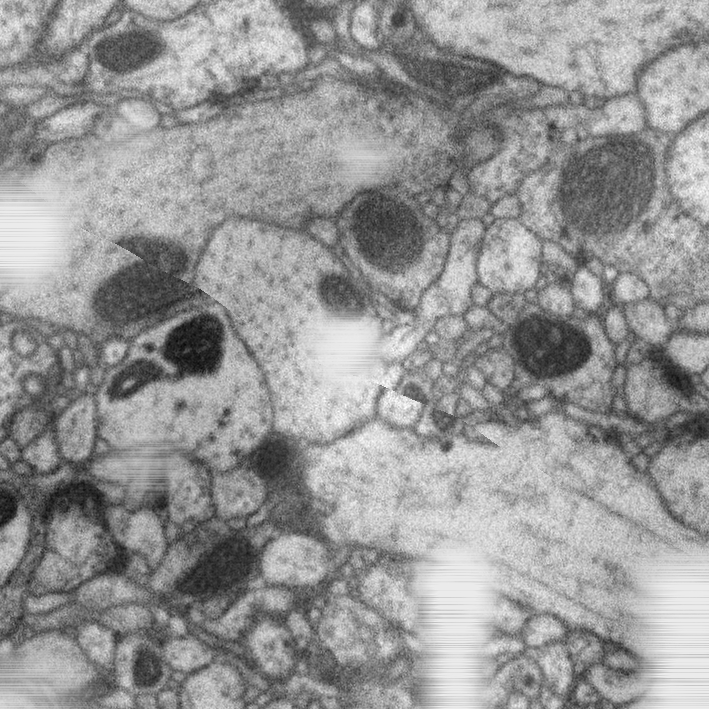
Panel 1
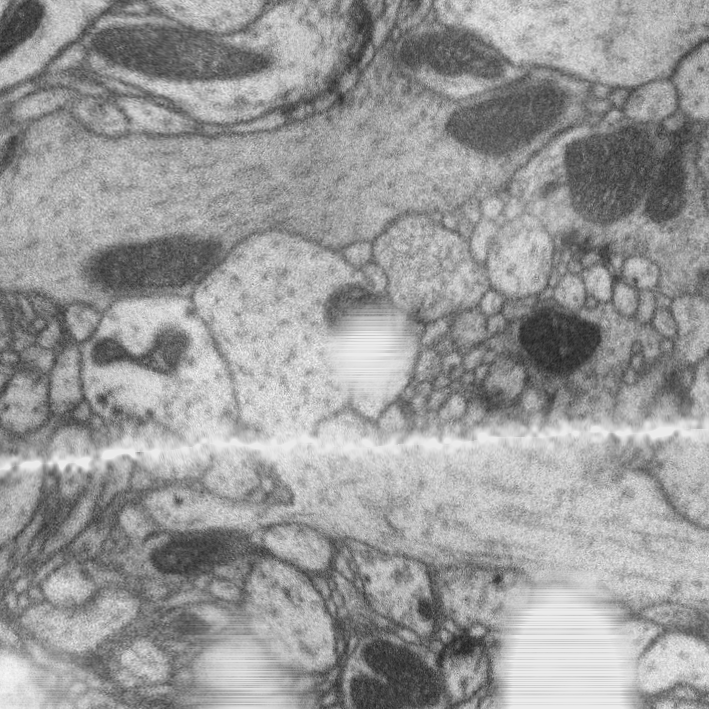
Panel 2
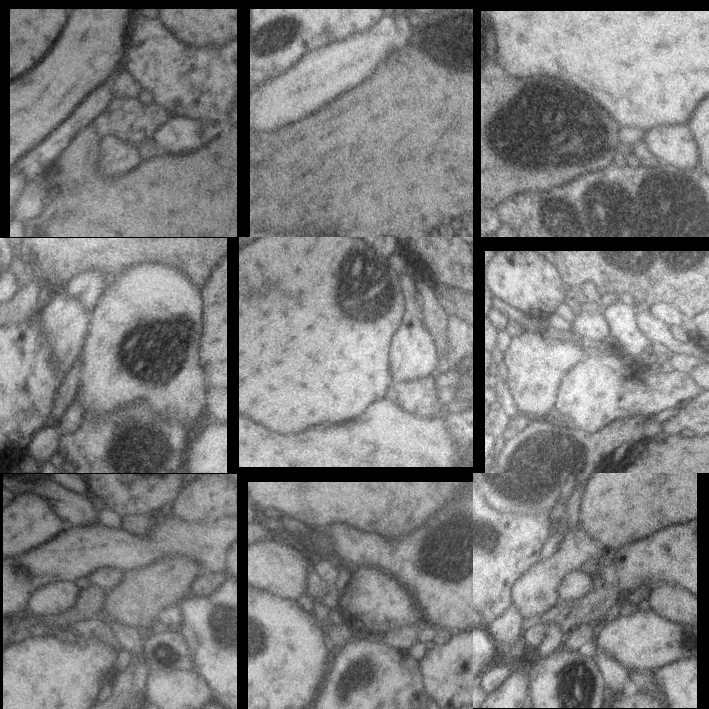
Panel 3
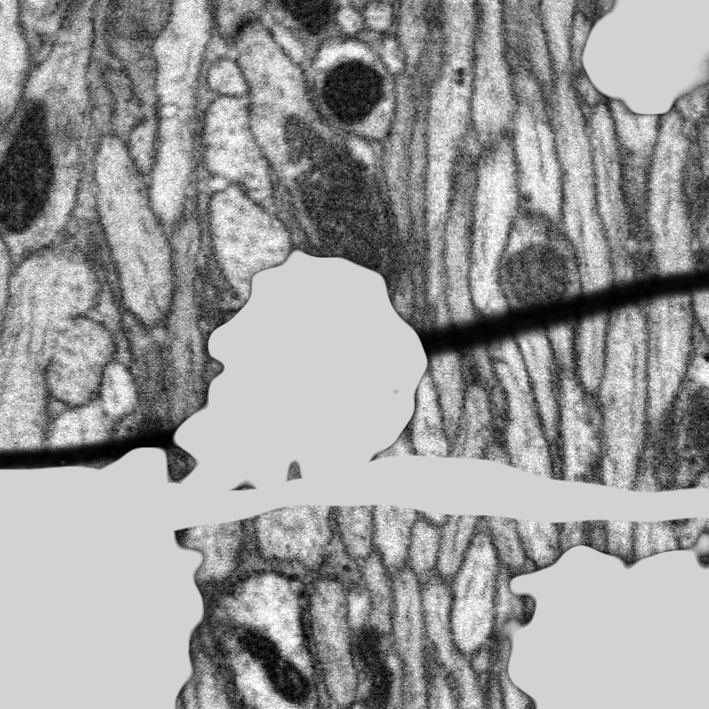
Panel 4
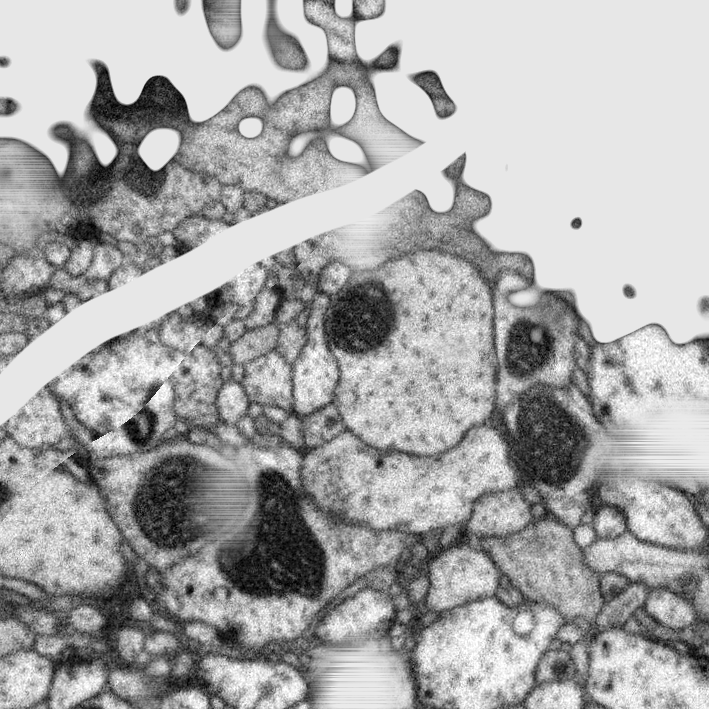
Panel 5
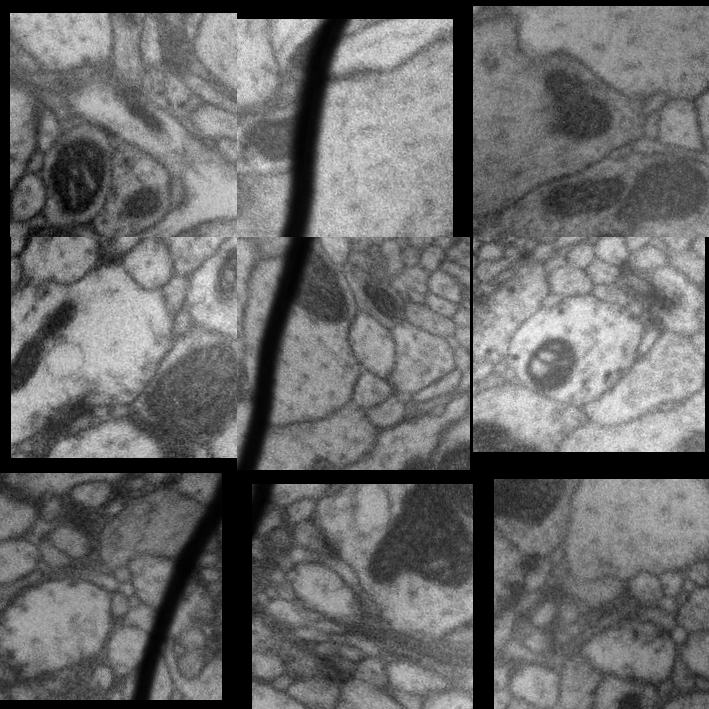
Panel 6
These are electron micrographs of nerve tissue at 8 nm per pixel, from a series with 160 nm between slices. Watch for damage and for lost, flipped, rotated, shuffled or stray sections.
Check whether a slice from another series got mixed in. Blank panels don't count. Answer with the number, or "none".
4

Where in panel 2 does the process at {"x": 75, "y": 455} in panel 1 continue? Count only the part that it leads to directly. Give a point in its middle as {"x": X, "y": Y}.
{"x": 65, "y": 391}

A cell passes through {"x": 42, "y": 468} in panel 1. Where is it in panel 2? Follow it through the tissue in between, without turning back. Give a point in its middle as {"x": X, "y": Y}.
{"x": 24, "y": 405}

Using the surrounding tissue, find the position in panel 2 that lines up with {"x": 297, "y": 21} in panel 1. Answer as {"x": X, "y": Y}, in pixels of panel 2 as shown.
{"x": 337, "y": 38}

